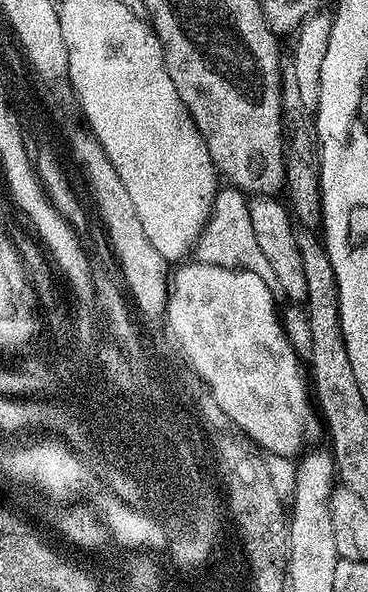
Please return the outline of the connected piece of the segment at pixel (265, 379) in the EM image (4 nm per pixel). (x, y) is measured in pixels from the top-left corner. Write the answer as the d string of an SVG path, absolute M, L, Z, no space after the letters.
M195 259L180 264L176 269L179 270L176 273L174 270L169 277L165 329L169 337L171 332L172 339L183 348L183 357L195 372L192 374L211 393L217 407L221 407L221 411L243 429L261 450L294 458L304 448L302 445L306 443L307 436L314 431L317 413L312 405L313 397L309 392L309 377L304 362L303 365L299 362L302 361L300 354L289 343L280 310L275 310L276 294L268 278L254 273L251 267L226 269Z

